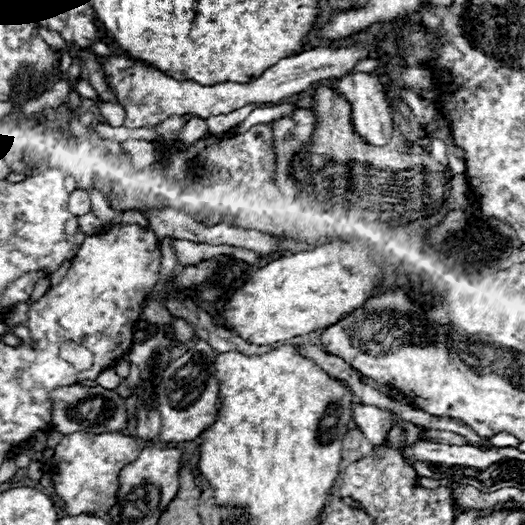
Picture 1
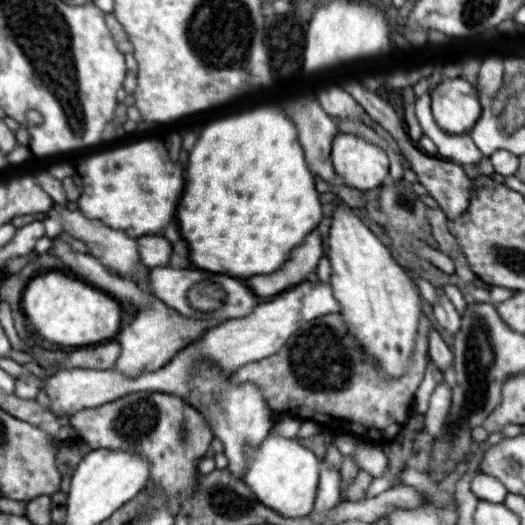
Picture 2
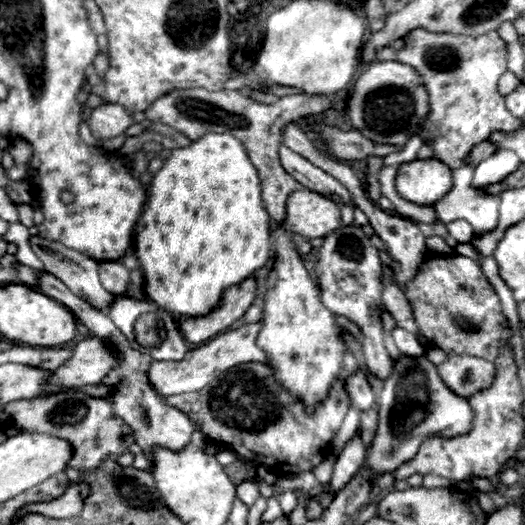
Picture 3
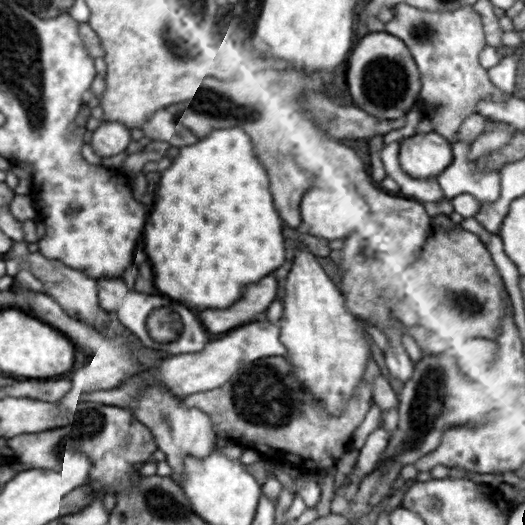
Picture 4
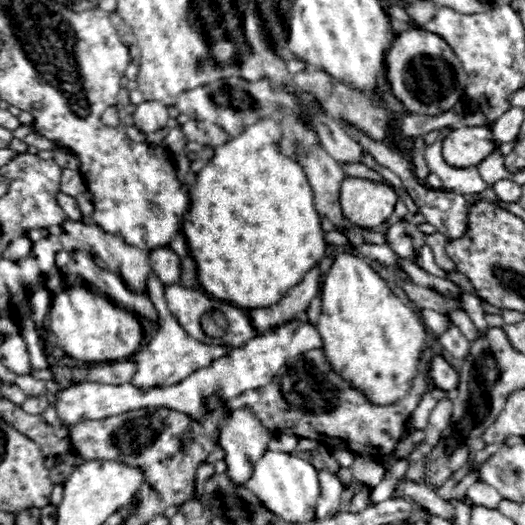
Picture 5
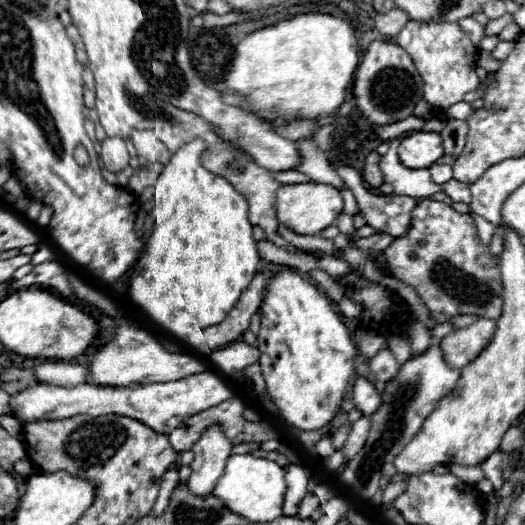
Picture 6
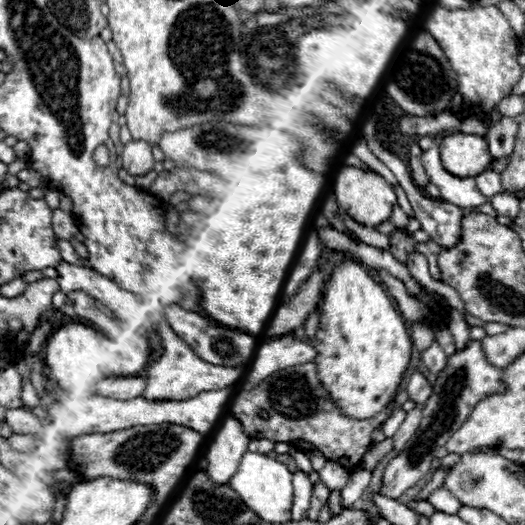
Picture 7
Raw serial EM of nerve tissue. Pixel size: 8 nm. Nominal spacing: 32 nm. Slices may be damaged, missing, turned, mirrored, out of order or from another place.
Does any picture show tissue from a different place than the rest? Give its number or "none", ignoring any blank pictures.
1

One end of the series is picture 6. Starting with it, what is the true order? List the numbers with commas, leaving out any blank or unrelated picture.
6, 7, 5, 2, 4, 3

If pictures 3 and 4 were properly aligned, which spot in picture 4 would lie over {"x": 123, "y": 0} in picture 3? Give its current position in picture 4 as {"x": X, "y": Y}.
{"x": 120, "y": 19}

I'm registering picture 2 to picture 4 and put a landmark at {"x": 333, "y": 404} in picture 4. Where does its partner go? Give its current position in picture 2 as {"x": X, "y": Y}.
{"x": 392, "y": 361}

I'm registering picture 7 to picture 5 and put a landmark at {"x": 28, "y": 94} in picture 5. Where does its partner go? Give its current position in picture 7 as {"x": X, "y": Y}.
{"x": 28, "y": 122}

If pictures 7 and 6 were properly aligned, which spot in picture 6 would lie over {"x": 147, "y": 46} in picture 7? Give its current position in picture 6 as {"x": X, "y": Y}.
{"x": 111, "y": 42}

